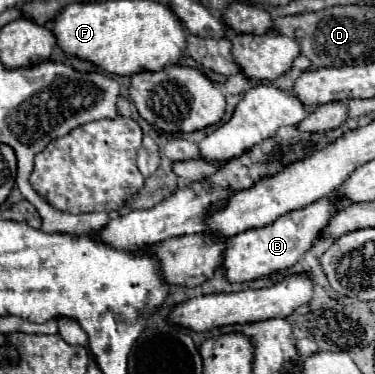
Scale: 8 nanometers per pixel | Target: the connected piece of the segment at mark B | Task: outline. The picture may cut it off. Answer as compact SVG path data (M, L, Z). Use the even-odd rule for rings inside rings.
M334 193L328 199L318 199L298 211L290 211L270 225L248 229L226 241L226 259L222 259L222 271L230 283L248 283L268 277L280 269L292 267L318 239L322 227L336 213Z

